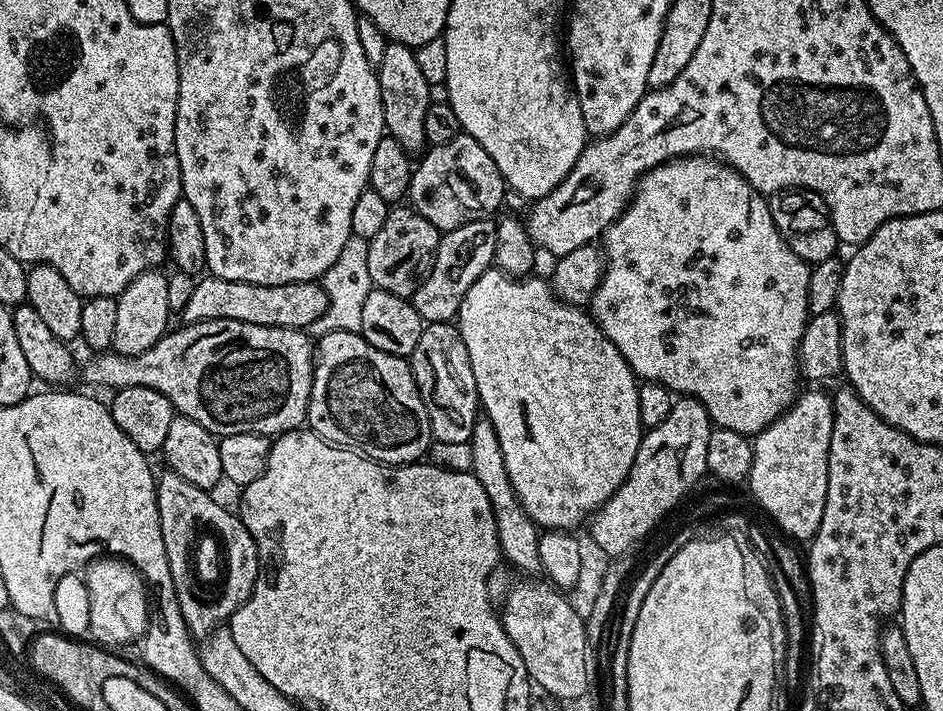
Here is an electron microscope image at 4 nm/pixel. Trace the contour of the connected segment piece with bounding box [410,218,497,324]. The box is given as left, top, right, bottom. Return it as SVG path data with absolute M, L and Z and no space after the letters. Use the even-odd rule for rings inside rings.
M481 219L445 231L440 237L440 245L431 257L432 269L428 277L412 293L412 305L428 324L442 324L451 321L460 311L466 290L478 282L483 272L493 267L496 259L496 227L491 219Z

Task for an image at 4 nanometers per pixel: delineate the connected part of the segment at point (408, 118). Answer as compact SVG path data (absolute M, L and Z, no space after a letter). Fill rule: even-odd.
M396 41L384 47L383 60L377 67L380 97L383 102L384 125L387 133L409 152L421 151L427 140L423 123L426 110L432 103L432 86L427 82L418 66L416 53L406 44Z

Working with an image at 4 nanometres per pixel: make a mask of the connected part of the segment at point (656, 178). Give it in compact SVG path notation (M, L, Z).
M693 154L669 159L660 167L645 173L635 185L634 195L620 219L604 229L603 240L608 269L605 272L603 269L596 291L591 293L590 317L600 329L600 333L620 351L622 358L637 378L641 381L656 381L672 394L699 400L701 406L708 411L709 420L717 429L725 428L749 438L770 427L796 403L798 399L796 379L801 379L802 376L798 367L798 353L810 319L808 291L812 268L780 236L780 231L774 226L774 218L768 209L768 200L731 164L708 154Z

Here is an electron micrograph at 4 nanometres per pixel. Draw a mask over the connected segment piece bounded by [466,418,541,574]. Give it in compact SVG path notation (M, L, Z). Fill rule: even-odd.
M487 418L477 419L472 428L471 439L466 444L466 455L470 461L470 471L476 476L482 490L492 504L492 517L496 520L496 537L500 543L503 557L513 560L520 568L525 568L525 573L536 574L541 571L538 558L538 529L535 523L524 512L516 495L513 493L512 484L506 474L502 446L498 446L498 434Z

